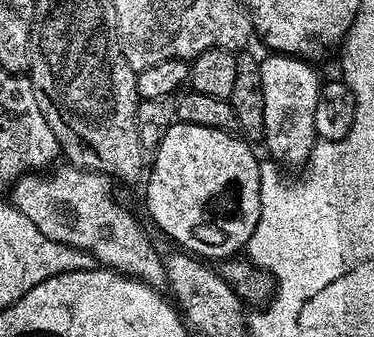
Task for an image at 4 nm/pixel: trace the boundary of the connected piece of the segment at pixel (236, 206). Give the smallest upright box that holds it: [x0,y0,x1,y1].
[145,123,261,259]

